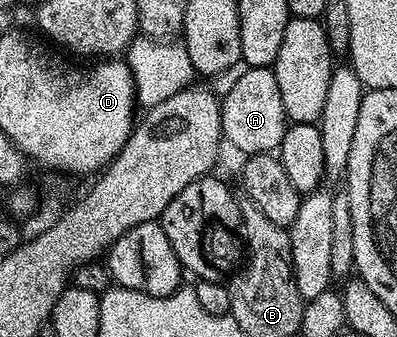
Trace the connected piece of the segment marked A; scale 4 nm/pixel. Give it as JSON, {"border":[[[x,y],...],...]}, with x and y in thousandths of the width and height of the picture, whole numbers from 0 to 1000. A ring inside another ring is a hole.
{"border":[[[620,199],[612,214],[554,306],[562,415],[612,463],[695,448],[713,418],[725,353],[715,335],[715,303],[708,297],[690,205]]]}

